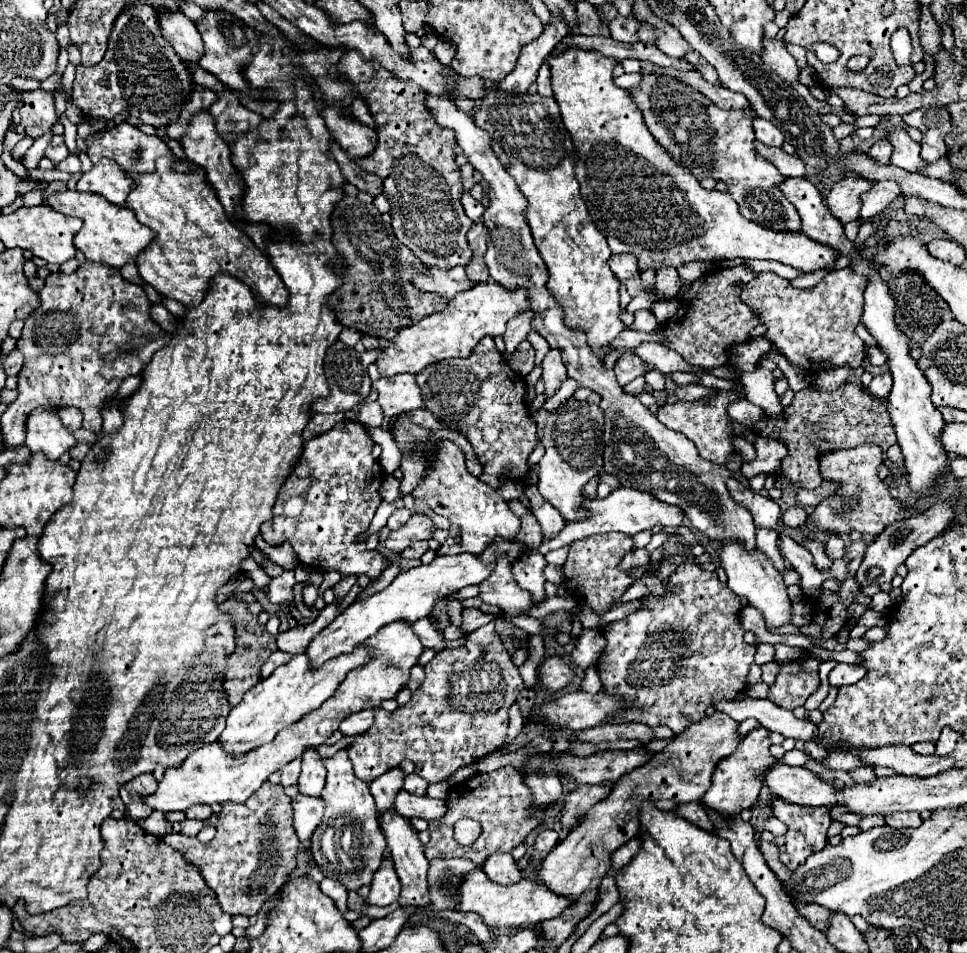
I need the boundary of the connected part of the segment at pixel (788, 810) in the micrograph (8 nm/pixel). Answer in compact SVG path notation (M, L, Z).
M784 800L772 802L774 816L788 826L786 852L790 856L790 870L796 870L808 856L826 846L826 830L832 822L828 808L804 808Z

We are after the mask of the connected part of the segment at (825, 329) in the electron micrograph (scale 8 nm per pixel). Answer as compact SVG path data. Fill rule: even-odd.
M852 268L832 272L832 276L826 276L812 290L798 290L774 272L760 272L752 284L744 286L740 300L750 308L760 310L760 322L768 326L766 338L782 350L792 366L814 372L842 364L862 366L866 346L856 336L854 328L864 310L866 286L868 280L858 276Z

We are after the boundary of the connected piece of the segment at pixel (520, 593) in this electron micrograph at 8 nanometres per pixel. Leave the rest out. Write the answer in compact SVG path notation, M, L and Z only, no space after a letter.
M500 556L500 564L496 564L494 574L480 584L480 598L482 602L500 606L506 616L526 616L528 608L534 606L532 596L516 584L506 556Z

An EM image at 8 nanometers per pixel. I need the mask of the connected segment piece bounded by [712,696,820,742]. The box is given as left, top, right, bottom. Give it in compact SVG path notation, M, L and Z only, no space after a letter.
M742 698L742 700L716 700L712 702L716 712L724 712L728 714L732 720L742 722L746 718L754 718L760 722L760 726L782 734L784 738L792 738L792 740L802 740L802 742L820 742L820 734L816 724L812 724L808 718L798 720L790 710L780 708L776 704L772 704L768 698L760 700L760 698Z

